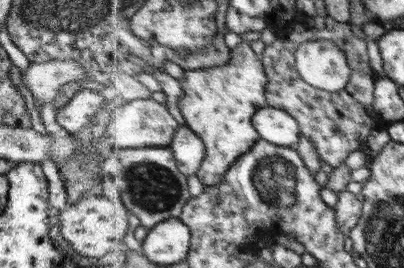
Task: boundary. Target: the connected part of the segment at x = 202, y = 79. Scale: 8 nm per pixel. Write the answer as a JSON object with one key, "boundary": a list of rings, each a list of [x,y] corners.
{"boundary":[[[244,39],[238,47],[232,50],[232,61],[228,65],[203,70],[188,70],[181,82],[185,94],[179,107],[183,111],[186,123],[200,134],[207,145],[207,156],[199,169],[198,177],[205,186],[219,186],[226,179],[231,167],[262,138],[255,126],[255,115],[259,109],[269,106],[267,89],[271,79],[267,67],[263,63],[263,59],[260,59],[258,53],[252,49],[250,42]]]}

